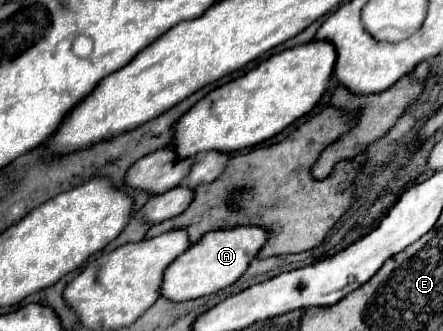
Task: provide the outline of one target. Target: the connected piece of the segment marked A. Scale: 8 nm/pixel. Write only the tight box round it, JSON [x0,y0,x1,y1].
[164,225,266,301]

